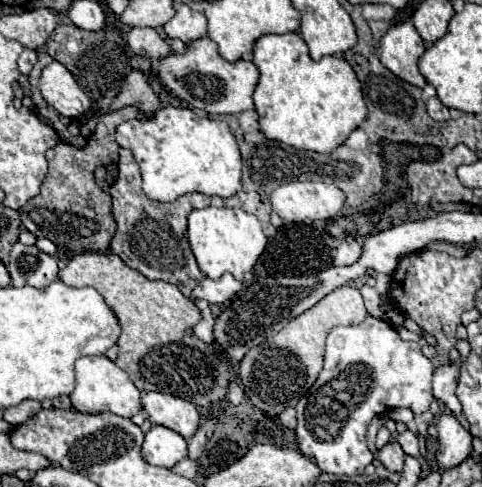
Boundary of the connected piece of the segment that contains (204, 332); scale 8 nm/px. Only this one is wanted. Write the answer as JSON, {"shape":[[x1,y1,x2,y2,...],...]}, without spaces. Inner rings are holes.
{"shape":[[195,300,195,304,203,310,203,318,201,318,201,322,197,324,197,328,195,328,195,334,197,334,199,340,211,344,211,342,213,342,213,320,215,320,215,318,213,318,213,314,211,314,211,310,209,310,209,304,207,304,205,300]]}

